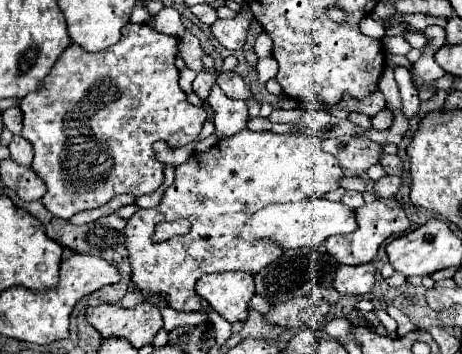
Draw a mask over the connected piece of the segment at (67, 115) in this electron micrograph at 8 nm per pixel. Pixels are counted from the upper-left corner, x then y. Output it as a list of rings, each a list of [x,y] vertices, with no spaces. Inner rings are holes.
[[[128,23],[122,27],[120,41],[100,53],[88,53],[70,43],[58,57],[46,83],[26,95],[26,99],[20,99],[24,113],[22,137],[34,145],[32,169],[46,183],[48,191],[42,203],[52,215],[70,219],[80,211],[98,209],[122,193],[134,197],[154,193],[164,183],[164,163],[156,161],[152,145],[166,141],[170,149],[178,149],[198,137],[206,121],[206,111],[188,103],[186,93],[178,85],[178,69],[174,65],[176,47],[176,37],[158,33],[148,25]]]

